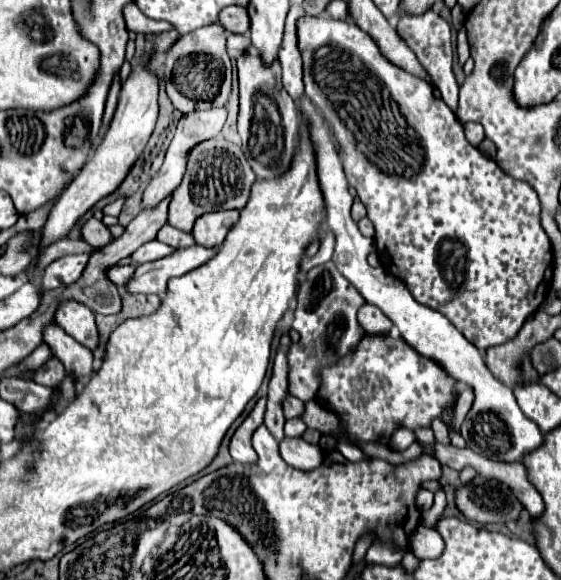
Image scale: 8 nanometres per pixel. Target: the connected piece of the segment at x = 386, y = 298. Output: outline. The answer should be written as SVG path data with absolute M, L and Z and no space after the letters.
M302 97L300 109L306 121L310 123L312 139L314 139L314 145L318 147L318 179L320 179L320 187L326 199L326 225L336 233L336 249L332 255L334 265L362 293L362 297L368 303L380 307L386 313L386 317L390 317L398 333L416 351L420 351L422 355L430 355L432 359L438 359L438 363L442 363L446 371L454 375L454 379L474 387L476 401L466 421L462 423L462 437L466 439L468 447L492 461L520 461L526 451L532 451L534 447L542 445L542 439L544 439L542 431L538 431L538 425L526 419L526 415L520 411L514 393L488 371L478 347L466 341L444 315L418 303L410 295L406 285L394 279L394 275L384 273L382 267L368 265L366 257L370 251L374 251L374 241L360 235L356 223L350 217L352 195L348 193L348 181L342 169L342 161L334 149L328 125L324 123L324 117L316 111L316 107L310 103L310 99Z

